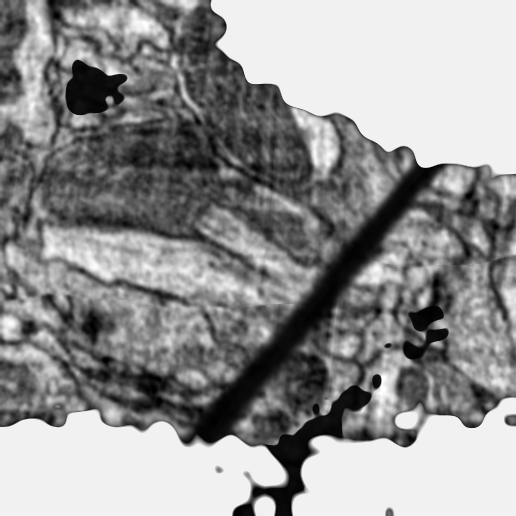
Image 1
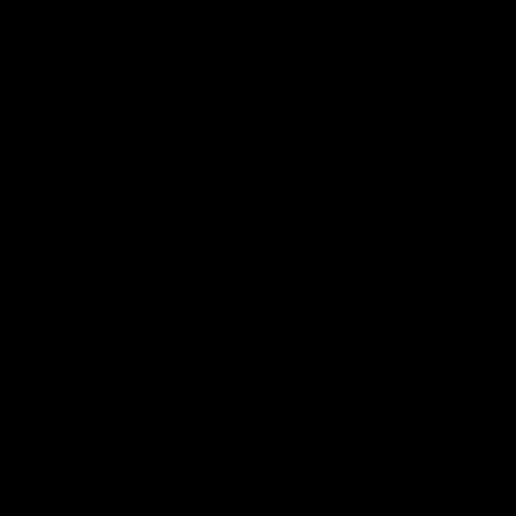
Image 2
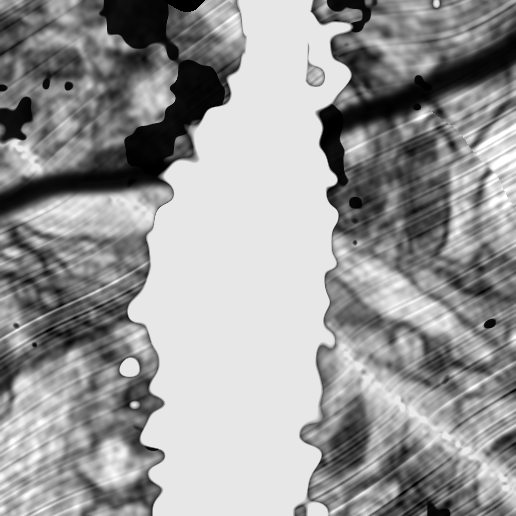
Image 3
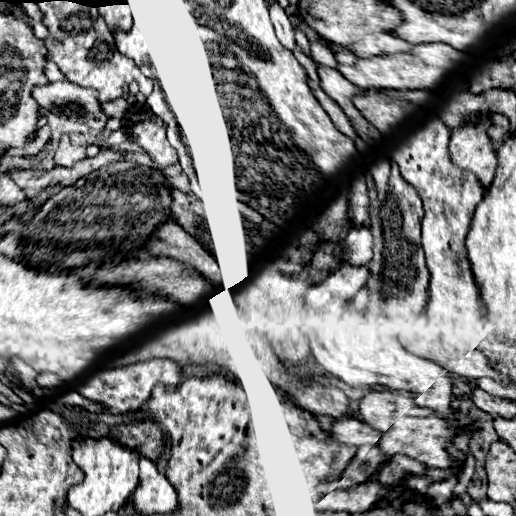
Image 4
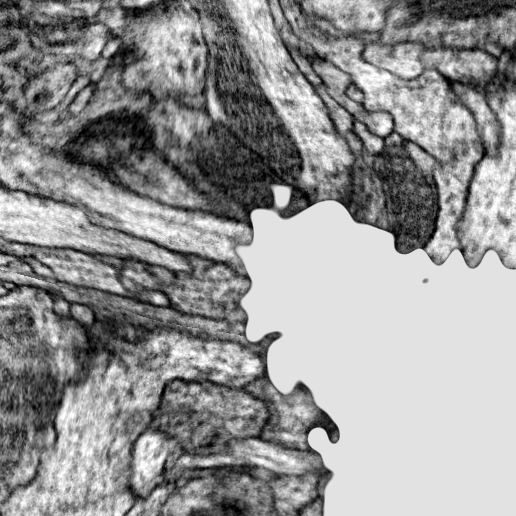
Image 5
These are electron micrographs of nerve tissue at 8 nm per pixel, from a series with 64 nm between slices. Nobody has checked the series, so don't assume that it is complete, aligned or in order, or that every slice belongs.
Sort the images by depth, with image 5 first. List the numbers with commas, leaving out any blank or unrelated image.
5, 3, 4, 1

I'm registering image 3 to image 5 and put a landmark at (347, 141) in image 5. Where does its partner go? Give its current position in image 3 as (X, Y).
(376, 129)

